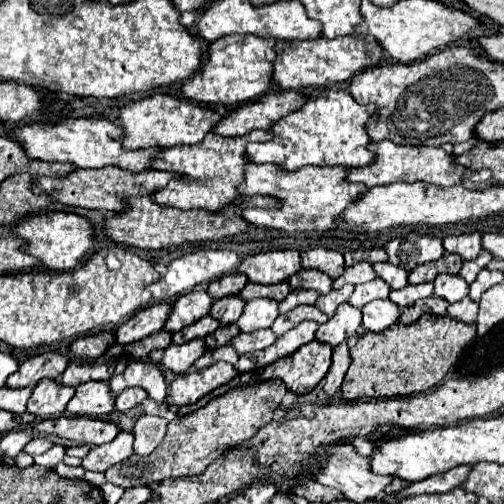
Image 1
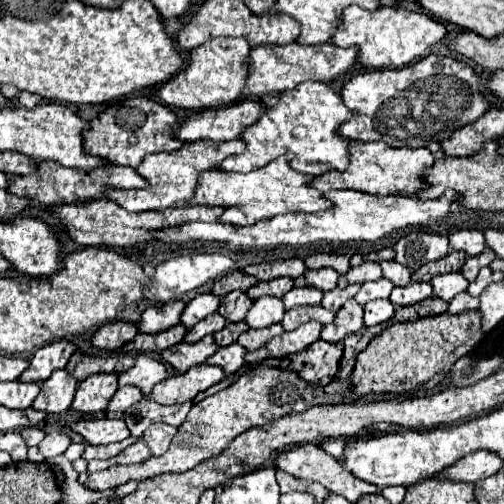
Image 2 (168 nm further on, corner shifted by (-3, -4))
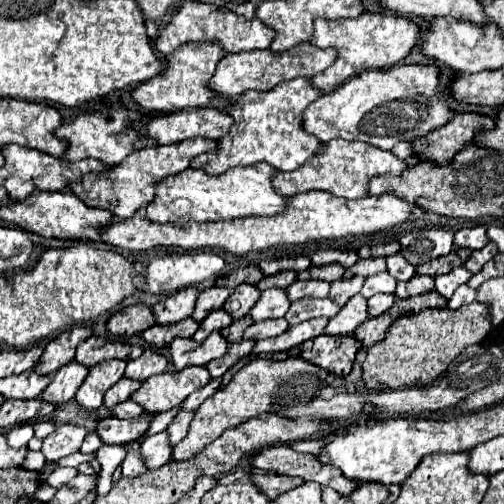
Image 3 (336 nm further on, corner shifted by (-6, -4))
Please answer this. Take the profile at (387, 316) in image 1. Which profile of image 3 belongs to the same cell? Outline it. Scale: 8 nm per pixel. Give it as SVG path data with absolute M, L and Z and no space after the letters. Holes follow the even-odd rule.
M374 295L368 299L368 315L378 317L386 309L390 309L392 303L394 303L394 295Z

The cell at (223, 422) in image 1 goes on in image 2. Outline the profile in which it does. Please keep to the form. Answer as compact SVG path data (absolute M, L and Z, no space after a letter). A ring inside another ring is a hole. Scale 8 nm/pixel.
M265 365L251 367L231 387L191 407L191 411L187 413L187 419L177 429L177 435L173 437L169 449L163 455L149 457L147 461L137 465L117 465L117 467L113 465L107 471L91 473L87 487L105 491L105 489L115 489L127 481L145 481L149 477L163 475L163 473L185 473L197 467L199 463L203 463L205 459L221 455L239 433L291 413L293 411L291 407L295 405L297 399L301 399L301 393L305 387L307 383L297 373L271 369Z

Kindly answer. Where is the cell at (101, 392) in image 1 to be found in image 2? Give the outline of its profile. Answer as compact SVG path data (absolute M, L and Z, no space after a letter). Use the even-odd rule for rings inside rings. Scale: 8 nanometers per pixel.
M101 373L95 377L87 377L79 383L79 389L73 399L73 409L79 413L99 413L105 411L113 393L117 391L117 375Z

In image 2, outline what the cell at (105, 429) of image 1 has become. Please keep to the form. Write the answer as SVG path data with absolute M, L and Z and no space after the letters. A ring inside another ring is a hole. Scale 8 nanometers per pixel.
M91 419L91 421L77 421L69 425L71 431L79 433L91 445L109 445L115 441L123 441L129 437L129 429L125 421L111 421L111 419Z

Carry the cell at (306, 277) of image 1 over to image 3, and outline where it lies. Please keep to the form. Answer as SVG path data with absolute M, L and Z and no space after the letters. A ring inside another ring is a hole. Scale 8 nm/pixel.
M334 263L334 265L322 265L322 267L310 267L310 275L314 277L314 279L322 279L322 281L328 281L328 283L332 283L332 281L336 281L336 279L342 279L342 275L344 275L344 267L342 265L338 265L338 263Z

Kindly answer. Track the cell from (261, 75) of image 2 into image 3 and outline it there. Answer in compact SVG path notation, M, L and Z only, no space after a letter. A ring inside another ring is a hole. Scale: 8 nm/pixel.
M302 43L296 45L284 53L272 53L270 49L266 51L244 51L244 53L234 53L234 55L226 55L224 61L218 63L214 77L210 79L208 87L214 93L226 95L226 97L236 97L248 89L254 91L270 91L276 87L276 83L280 81L288 81L288 79L296 79L296 77L304 77L310 79L316 73L324 71L326 67L330 67L336 61L336 51L334 49L316 49L310 43Z

